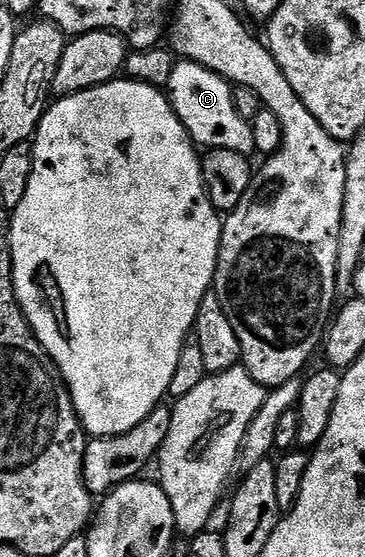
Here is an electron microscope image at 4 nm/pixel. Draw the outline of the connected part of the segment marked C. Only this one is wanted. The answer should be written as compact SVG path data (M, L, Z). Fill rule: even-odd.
M180 60L174 72L170 72L166 93L168 103L174 108L178 120L182 120L189 139L197 147L205 151L229 150L252 156L256 154L252 123L238 116L238 108L234 108L232 87L232 83L210 72L210 68L202 68L202 64L197 62Z

